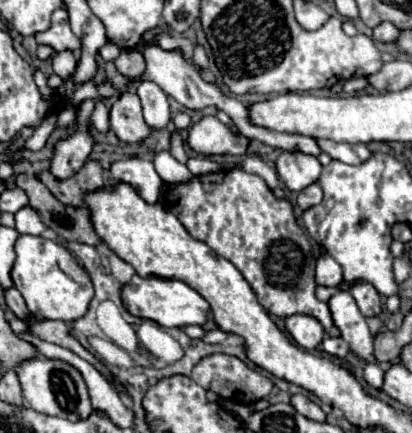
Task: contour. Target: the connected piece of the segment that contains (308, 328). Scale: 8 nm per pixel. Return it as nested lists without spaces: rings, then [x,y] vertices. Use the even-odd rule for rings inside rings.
[[[294,314],[286,318],[286,330],[292,336],[292,340],[304,348],[304,350],[314,350],[320,346],[322,338],[324,338],[324,328],[322,324],[312,318],[312,316],[304,316],[304,314]]]

